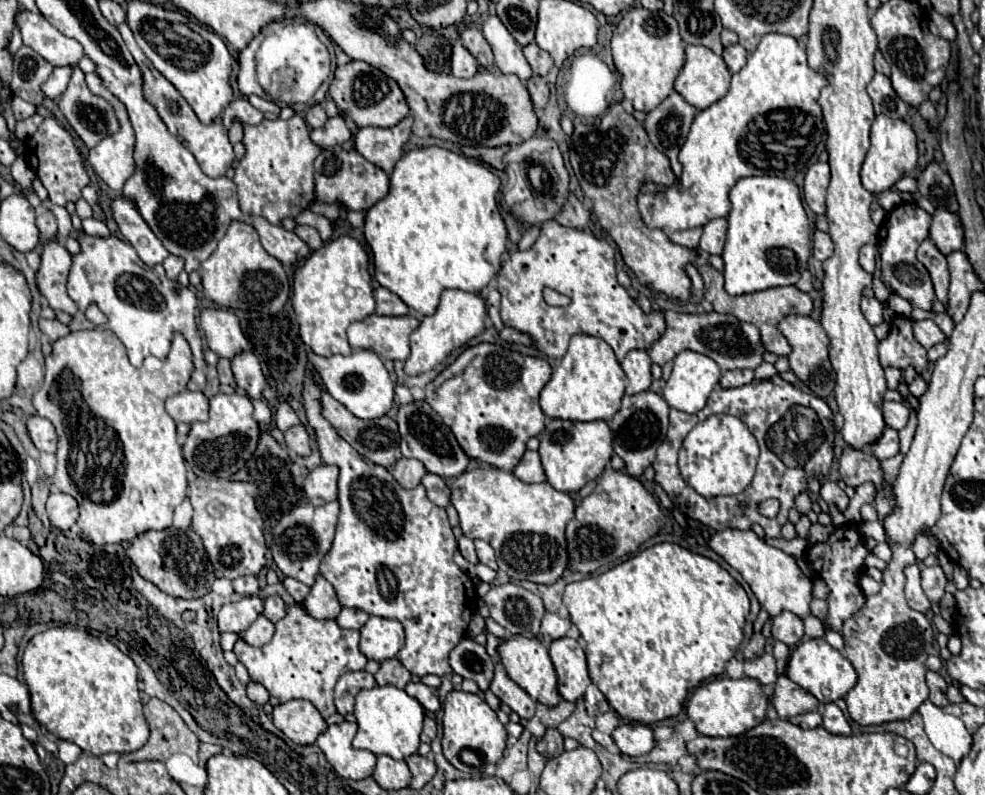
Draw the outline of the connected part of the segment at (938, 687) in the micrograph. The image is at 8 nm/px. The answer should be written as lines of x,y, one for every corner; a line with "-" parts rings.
928,671
926,681
928,681
928,687
930,687
930,701
938,707
946,707
948,705
948,699
946,699
948,685
946,685
944,677
936,671

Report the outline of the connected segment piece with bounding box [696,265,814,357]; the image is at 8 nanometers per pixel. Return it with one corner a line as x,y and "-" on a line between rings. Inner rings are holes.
698,265
696,267
698,273
702,275
704,279
704,299
712,305
712,309
716,313
724,313
724,315
734,315
738,317
740,321
746,321
746,323
752,323
760,329
760,335
762,335
762,343
766,347
766,351
774,353
774,355
790,355
790,345
788,341
782,337
782,333
778,331
778,321
782,317
786,317
788,313
798,313
798,315
810,315
812,313
812,299
808,293
802,293
800,289
796,287
770,287
768,291
756,291
752,295
738,295
738,297
732,297
724,291
724,277
720,271
716,271
712,265

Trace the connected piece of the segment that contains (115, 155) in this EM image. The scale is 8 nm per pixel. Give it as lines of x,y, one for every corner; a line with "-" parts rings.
86,75
86,83
94,95
100,95
114,105
116,115
122,125
120,133
98,143
94,149
90,149
90,155
88,155
88,161
94,167
96,175
110,189
120,191
124,187
124,183
132,177
132,171
136,169
134,159
132,159
134,135
132,135
132,125
128,123
128,111
124,111
124,103
120,103
120,99
116,99
116,95
112,95
110,91
104,91
104,85
100,83
100,79
96,75

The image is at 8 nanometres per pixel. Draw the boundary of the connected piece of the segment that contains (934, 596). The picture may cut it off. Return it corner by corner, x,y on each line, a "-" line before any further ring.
940,565
922,567
922,589
932,603
938,603
946,589
946,575

